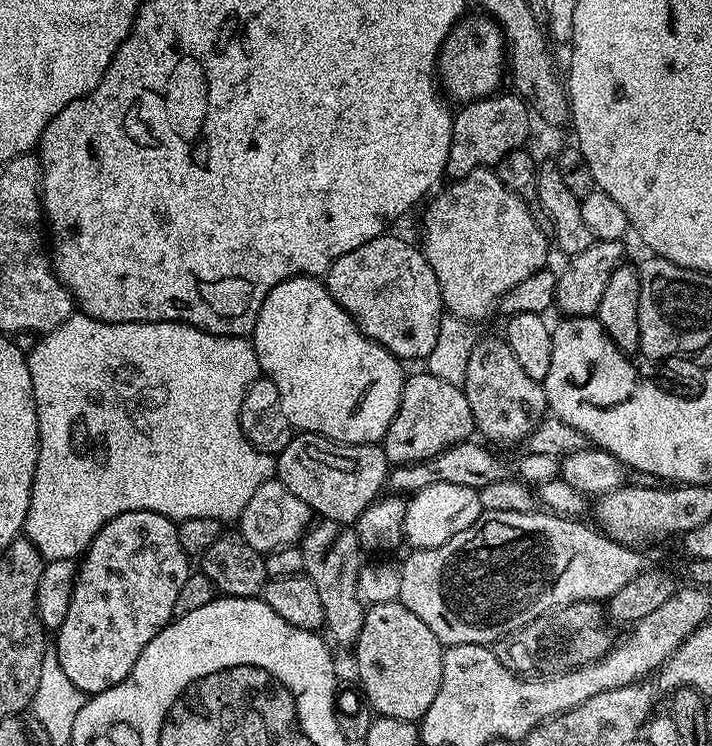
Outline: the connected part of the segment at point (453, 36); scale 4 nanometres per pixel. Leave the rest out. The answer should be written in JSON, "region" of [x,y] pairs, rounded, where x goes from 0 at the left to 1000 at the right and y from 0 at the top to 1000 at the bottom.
{"region":[[[659,20],[635,34],[635,42],[624,52],[624,60],[618,64],[615,76],[615,113],[625,125],[631,123],[645,137],[674,134],[680,129],[692,127],[704,117],[702,106],[711,102],[711,55],[702,40],[701,32],[684,20]]]}

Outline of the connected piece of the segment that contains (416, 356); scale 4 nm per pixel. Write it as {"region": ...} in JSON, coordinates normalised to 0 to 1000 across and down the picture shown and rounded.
{"region":[[[551,315],[527,316],[520,324],[503,330],[503,335],[492,335],[492,340],[480,340],[480,346],[468,351],[458,366],[461,391],[469,405],[480,410],[480,416],[499,426],[501,437],[525,458],[548,469],[548,475],[553,475],[565,485],[596,485],[615,458],[618,428],[626,418],[624,401],[618,393],[615,373],[610,362],[604,362],[604,351],[598,351],[594,336],[583,326],[572,327]]]}

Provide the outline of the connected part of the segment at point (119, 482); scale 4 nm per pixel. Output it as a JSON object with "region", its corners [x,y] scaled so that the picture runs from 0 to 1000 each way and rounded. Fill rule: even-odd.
{"region":[[[103,421],[74,445],[63,445],[38,473],[39,495],[48,517],[51,559],[56,578],[56,602],[48,630],[48,646],[42,657],[42,678],[37,689],[32,717],[53,737],[63,751],[107,751],[124,739],[126,727],[166,689],[205,684],[228,689],[233,696],[251,700],[267,694],[301,694],[310,700],[336,698],[346,673],[357,664],[362,651],[386,637],[386,613],[369,607],[348,591],[336,571],[336,551],[340,550],[341,531],[367,503],[365,487],[353,454],[341,450],[302,450],[265,434],[243,429],[228,432],[143,432],[117,421]]]}

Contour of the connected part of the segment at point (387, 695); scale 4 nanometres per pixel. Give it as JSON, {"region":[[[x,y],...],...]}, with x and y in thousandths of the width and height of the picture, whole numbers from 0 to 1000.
{"region":[[[560,803],[535,810],[524,810],[513,819],[508,845],[503,850],[497,873],[500,873],[500,906],[506,910],[504,926],[510,937],[524,949],[528,960],[542,962],[565,962],[566,965],[588,966],[591,960],[604,952],[610,936],[615,930],[615,920],[621,920],[621,887],[624,886],[625,865],[587,828],[587,823],[576,823]]]}

